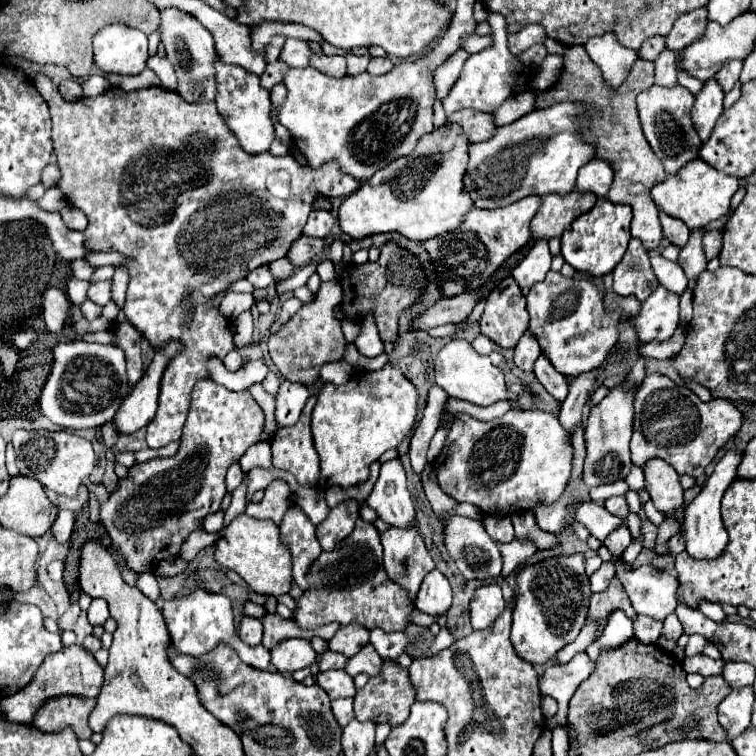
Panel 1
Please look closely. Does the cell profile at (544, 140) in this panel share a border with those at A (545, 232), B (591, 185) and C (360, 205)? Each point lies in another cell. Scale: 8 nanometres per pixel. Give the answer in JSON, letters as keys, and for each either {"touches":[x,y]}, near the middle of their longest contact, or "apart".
{"A":{"touches":[558,194]},"B":{"touches":[578,171]},"C":{"touches":[464,175]}}

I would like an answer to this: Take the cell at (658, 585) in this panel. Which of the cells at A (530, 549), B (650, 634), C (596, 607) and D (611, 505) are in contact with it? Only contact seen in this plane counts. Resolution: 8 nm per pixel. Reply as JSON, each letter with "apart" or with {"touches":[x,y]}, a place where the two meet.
{"A":"apart","B":{"touches":[650,617]},"C":{"touches":[626,593]},"D":"apart"}

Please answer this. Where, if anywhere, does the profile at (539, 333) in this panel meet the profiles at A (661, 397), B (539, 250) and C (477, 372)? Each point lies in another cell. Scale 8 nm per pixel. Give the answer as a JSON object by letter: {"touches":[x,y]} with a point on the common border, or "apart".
{"A":"apart","B":{"touches":[541,280]},"C":"apart"}

